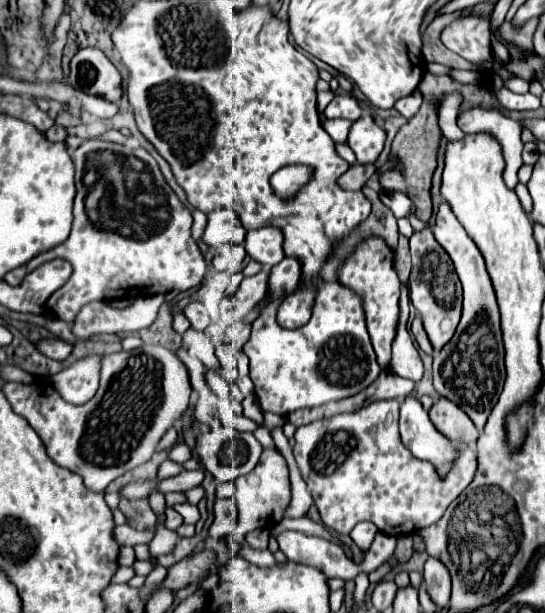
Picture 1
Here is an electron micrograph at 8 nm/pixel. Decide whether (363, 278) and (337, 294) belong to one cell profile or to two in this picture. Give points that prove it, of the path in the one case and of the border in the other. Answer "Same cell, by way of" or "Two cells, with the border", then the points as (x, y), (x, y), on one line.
Two cells, with the border (338, 281), (358, 293), (358, 295), (361, 295), (363, 299), (367, 330), (376, 352), (378, 363)

